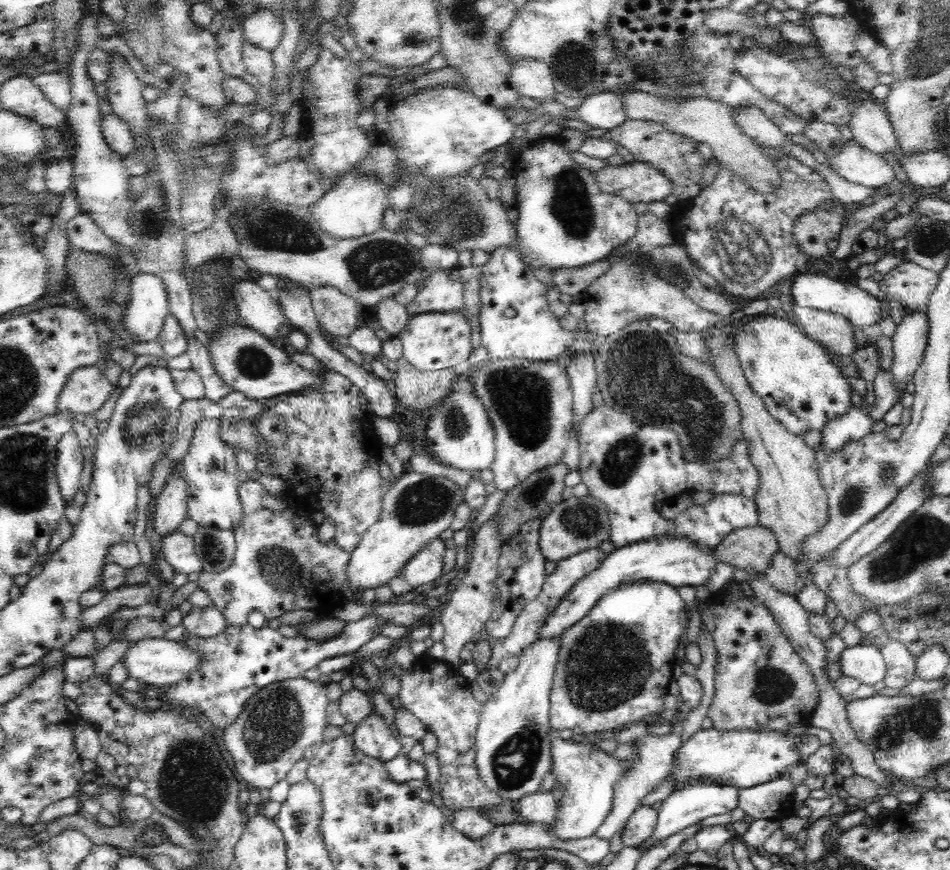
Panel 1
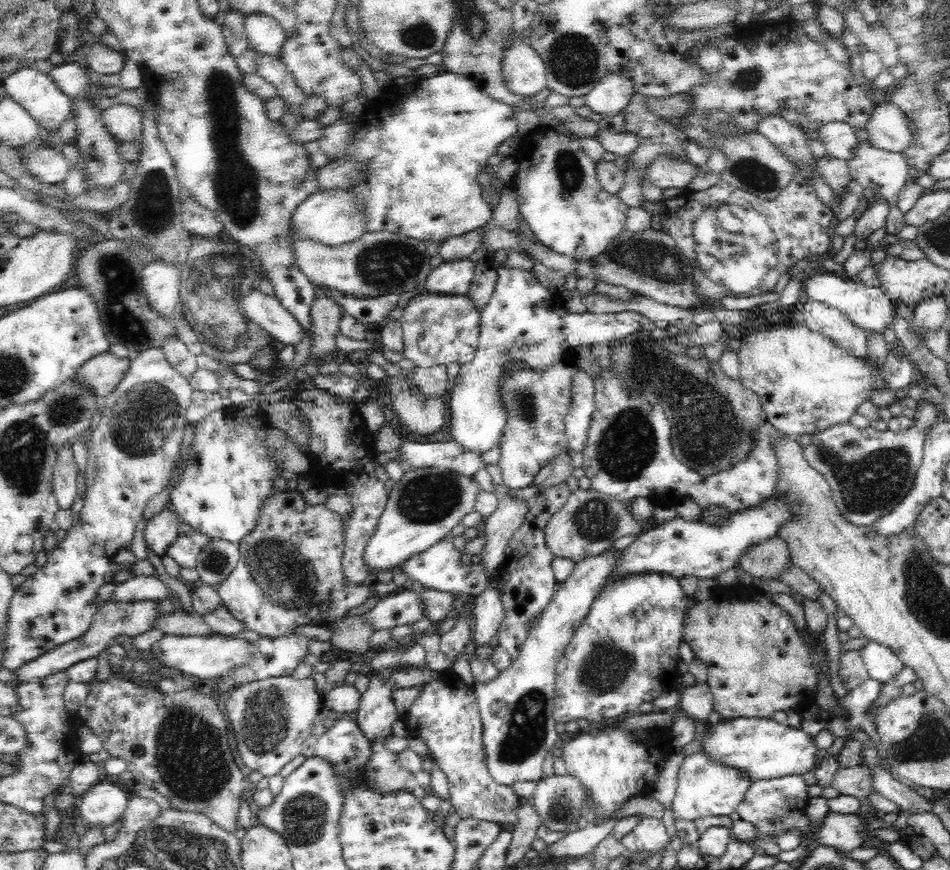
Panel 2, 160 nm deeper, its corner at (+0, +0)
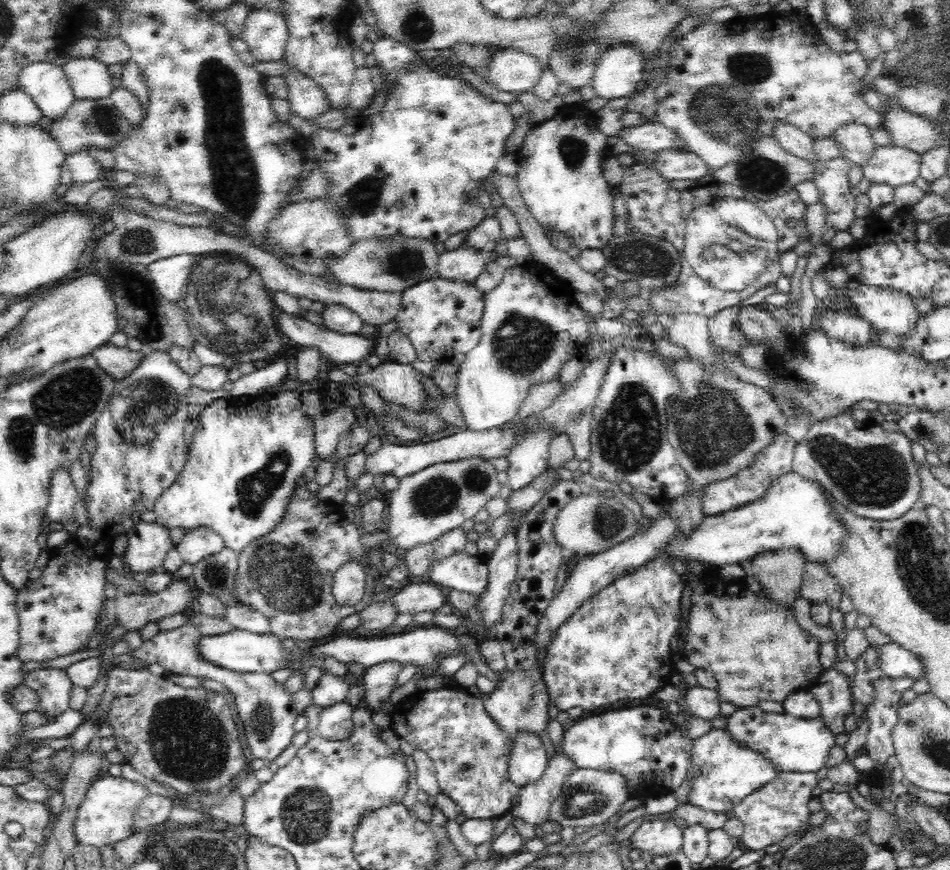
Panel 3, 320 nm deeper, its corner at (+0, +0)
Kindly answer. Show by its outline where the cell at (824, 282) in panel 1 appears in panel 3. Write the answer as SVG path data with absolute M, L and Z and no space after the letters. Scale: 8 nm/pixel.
M862 284L856 290L850 290L849 296L857 310L853 313L858 314L858 317L868 322L877 332L889 333L898 337L910 335L921 317L916 307L917 302L912 299L912 296L890 287Z

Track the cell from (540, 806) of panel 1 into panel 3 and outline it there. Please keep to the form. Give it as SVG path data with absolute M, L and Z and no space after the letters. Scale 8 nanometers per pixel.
M577 768L562 782L561 796L552 802L548 820L556 820L562 827L572 826L573 828L602 824L604 820L618 813L629 800L626 786L628 783L622 773L604 769Z

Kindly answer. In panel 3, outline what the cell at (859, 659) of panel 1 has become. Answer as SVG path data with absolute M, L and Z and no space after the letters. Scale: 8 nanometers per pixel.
M890 642L879 646L879 664L882 673L888 678L918 678L925 677L925 664L916 654Z

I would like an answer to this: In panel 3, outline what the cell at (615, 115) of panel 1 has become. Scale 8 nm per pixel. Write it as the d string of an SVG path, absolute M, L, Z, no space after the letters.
M619 44L600 55L591 86L600 98L630 96L642 87L645 58L638 46Z

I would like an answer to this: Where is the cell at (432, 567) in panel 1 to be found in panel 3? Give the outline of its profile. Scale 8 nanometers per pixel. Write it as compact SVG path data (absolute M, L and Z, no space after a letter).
M460 552L435 561L425 581L445 590L454 589L466 594L482 595L488 587L489 558Z

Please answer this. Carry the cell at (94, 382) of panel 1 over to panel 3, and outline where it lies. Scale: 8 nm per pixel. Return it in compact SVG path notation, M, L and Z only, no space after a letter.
M106 341L102 346L95 348L91 353L96 357L100 369L104 373L114 377L114 381L118 382L140 364L140 360L144 358L148 348L141 351L134 351L126 347L118 347L110 341Z

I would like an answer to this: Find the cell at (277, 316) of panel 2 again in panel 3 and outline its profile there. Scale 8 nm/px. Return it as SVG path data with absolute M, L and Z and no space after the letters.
M280 311L275 322L279 331L302 347L315 346L321 354L336 364L358 364L361 358L374 350L374 338L360 334L341 334L320 324L308 322L304 316Z

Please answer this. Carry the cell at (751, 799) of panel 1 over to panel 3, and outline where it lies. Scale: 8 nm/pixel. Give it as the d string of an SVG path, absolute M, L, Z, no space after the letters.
M782 771L770 782L751 792L740 804L736 804L731 809L732 816L738 817L744 823L741 847L744 850L757 851L771 844L779 844L786 836L800 839L808 829L819 827L827 814L824 810L811 813L808 809L818 781L815 772Z

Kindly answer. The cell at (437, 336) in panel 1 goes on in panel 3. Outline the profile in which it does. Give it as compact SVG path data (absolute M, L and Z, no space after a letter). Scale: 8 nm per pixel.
M438 276L422 281L402 292L401 305L395 316L397 331L410 339L418 353L418 360L437 360L459 367L481 339L484 296L476 285L464 281Z

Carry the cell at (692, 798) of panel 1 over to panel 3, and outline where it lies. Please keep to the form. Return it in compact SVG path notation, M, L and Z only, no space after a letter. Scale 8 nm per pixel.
M714 729L698 737L692 744L692 758L686 776L690 785L688 801L691 806L714 812L730 811L780 772L758 751L736 743L726 729Z

